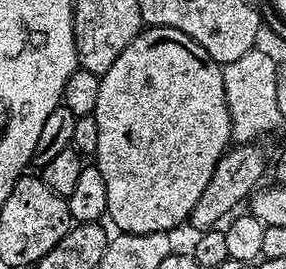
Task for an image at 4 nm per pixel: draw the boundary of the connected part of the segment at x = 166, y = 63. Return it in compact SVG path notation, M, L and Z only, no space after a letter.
M157 25L140 31L129 43L129 47L125 47L125 51L121 51L121 55L117 55L117 59L113 59L113 67L109 67L109 71L101 74L99 82L101 91L97 91L97 107L93 114L97 123L97 151L93 155L93 161L99 166L101 179L105 179L105 191L109 195L107 204L109 221L116 225L116 230L119 233L166 233L174 230L174 225L179 225L182 221L184 224L190 218L197 199L201 199L201 191L205 191L217 163L233 141L231 116L225 103L223 66L211 58L209 51L205 51L205 47L201 47L201 43L189 39L189 35L185 35L185 31Z

